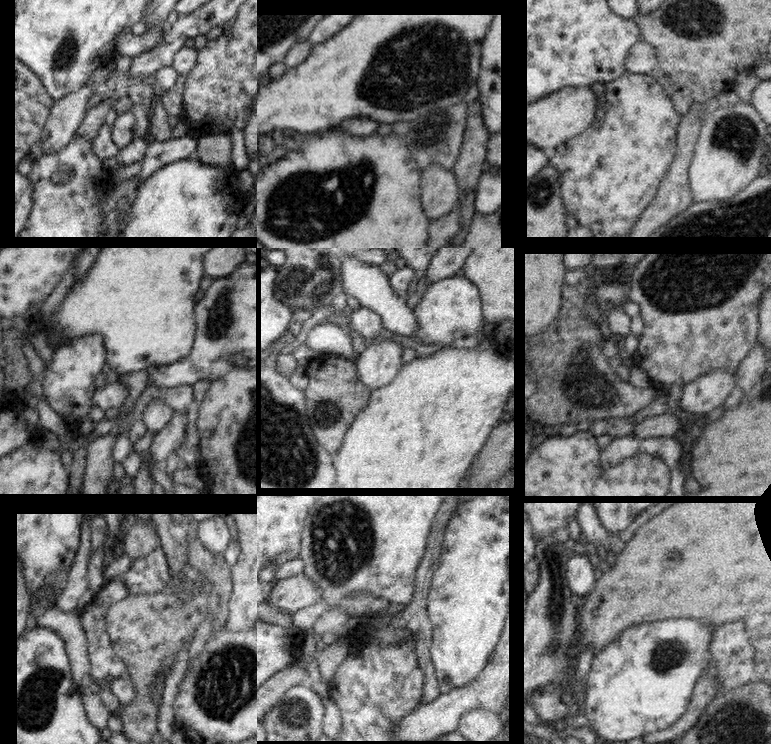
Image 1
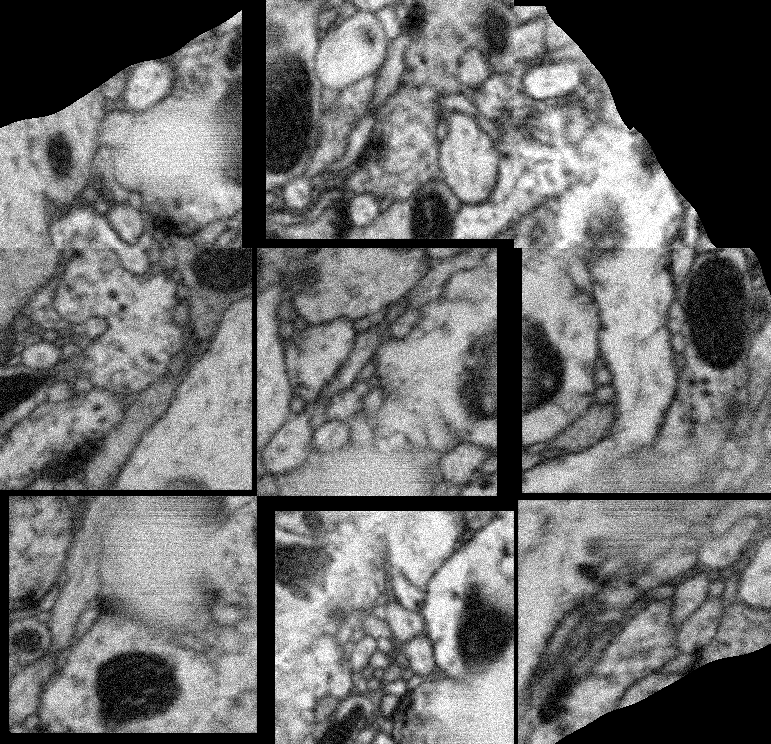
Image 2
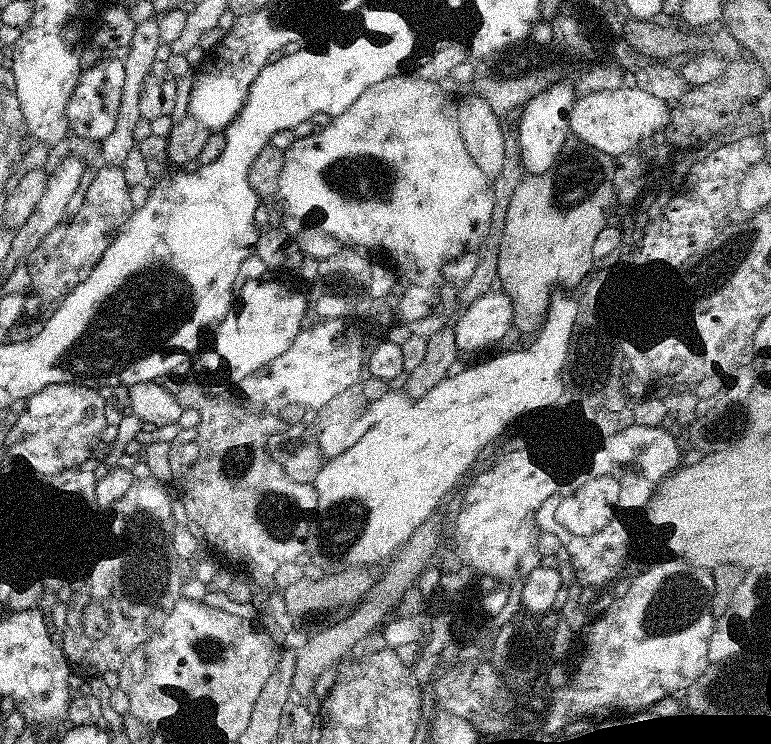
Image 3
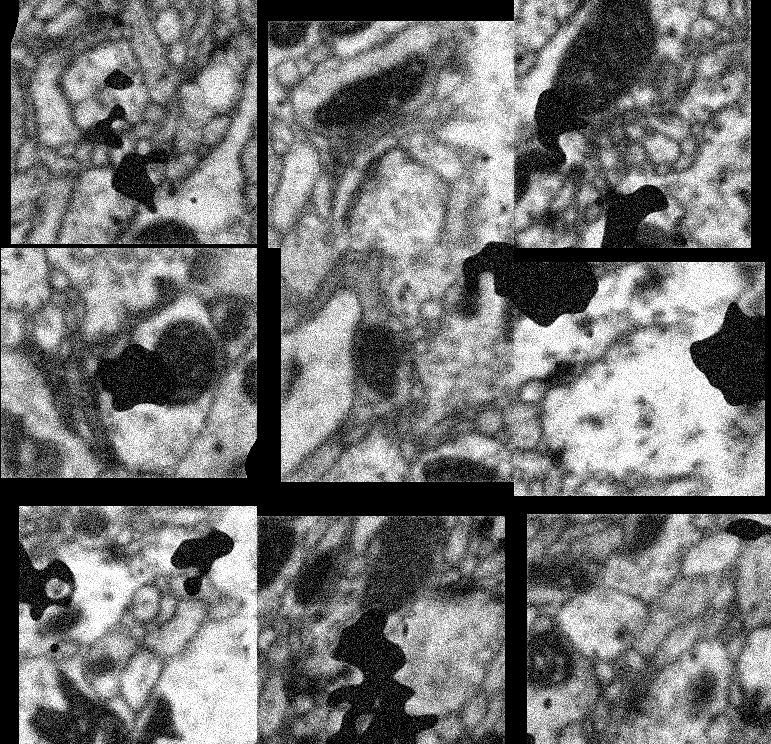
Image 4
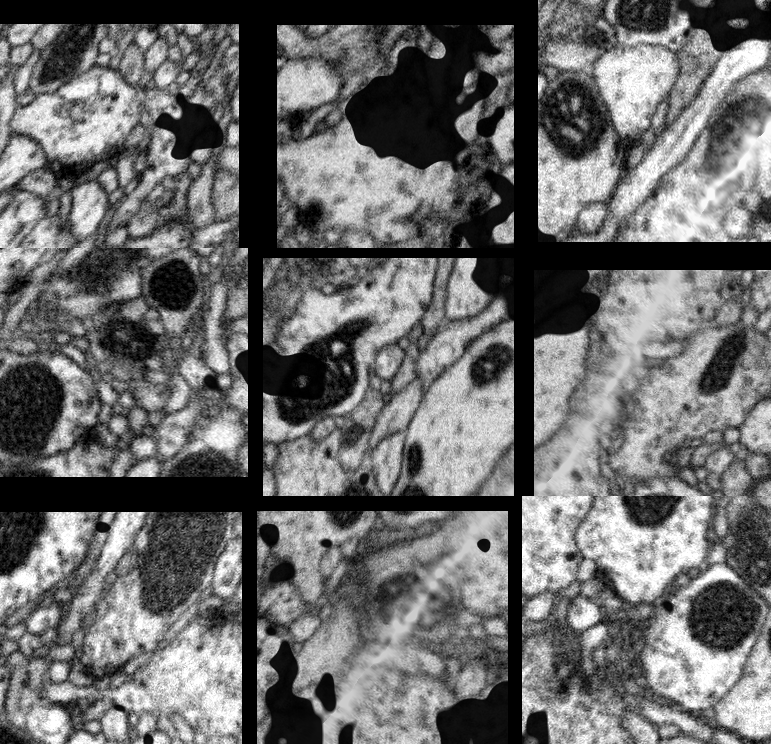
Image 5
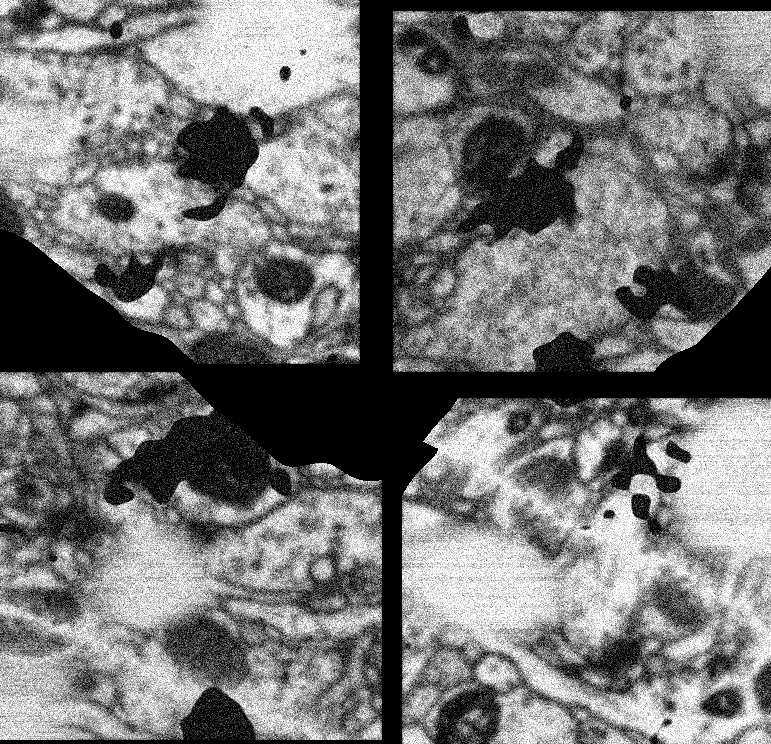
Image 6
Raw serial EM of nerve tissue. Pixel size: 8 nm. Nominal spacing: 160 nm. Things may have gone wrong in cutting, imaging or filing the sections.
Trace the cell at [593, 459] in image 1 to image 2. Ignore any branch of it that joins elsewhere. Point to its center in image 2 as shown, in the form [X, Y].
[128, 360]

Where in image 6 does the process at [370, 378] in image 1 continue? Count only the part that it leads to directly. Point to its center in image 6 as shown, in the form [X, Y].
[476, 22]

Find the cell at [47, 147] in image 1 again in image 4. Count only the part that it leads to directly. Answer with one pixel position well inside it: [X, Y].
[26, 187]

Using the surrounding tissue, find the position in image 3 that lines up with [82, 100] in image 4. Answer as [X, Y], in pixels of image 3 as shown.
[67, 110]

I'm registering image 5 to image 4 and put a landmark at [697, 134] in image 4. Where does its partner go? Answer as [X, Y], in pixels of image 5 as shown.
[220, 352]

